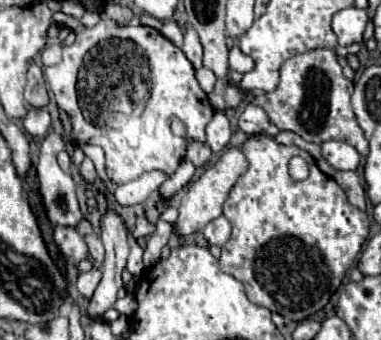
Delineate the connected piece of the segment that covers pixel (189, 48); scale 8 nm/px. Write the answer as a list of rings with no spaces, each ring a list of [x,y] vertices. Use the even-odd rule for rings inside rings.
[[[191,25],[185,27],[185,43],[183,43],[181,49],[183,49],[185,57],[193,63],[195,69],[201,69],[201,67],[203,67],[203,65],[201,65],[201,57],[203,57],[201,43],[199,43],[199,37],[197,37],[197,33],[193,31]]]

